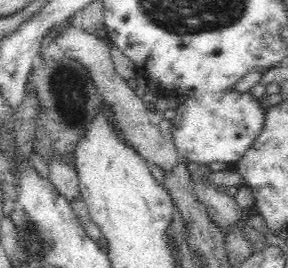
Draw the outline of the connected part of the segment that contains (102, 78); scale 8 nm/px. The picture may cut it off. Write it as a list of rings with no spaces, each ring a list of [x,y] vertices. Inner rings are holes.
[[[72,20],[57,30],[55,36],[50,36],[46,43],[49,41],[55,42],[55,46],[63,50],[69,58],[77,60],[87,67],[99,96],[102,97],[104,104],[113,114],[119,134],[145,159],[147,166],[157,166],[165,175],[168,175],[178,165],[177,162],[181,161],[174,145],[172,121],[149,109],[147,104],[141,100],[141,96],[137,94],[138,92],[129,88],[128,81],[115,73],[113,61],[109,55],[108,37],[95,36],[95,34],[83,30],[77,20]]]

